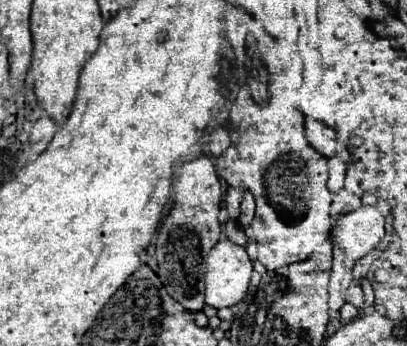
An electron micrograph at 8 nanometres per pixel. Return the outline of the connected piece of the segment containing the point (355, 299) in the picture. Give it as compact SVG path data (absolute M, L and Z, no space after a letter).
M356 279L348 287L348 301L352 305L356 305L356 307L364 303L364 299L362 299L362 287L360 287L360 281L356 281Z

